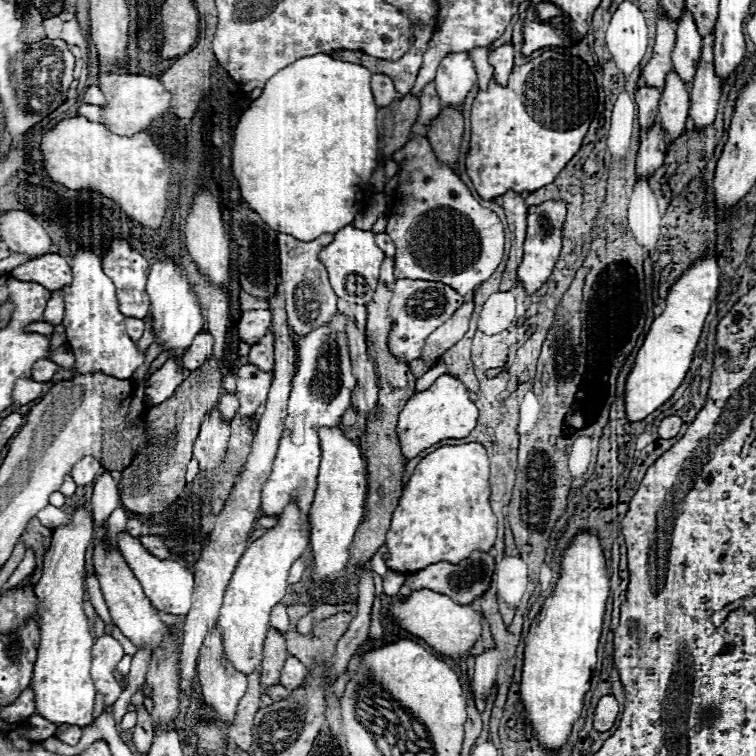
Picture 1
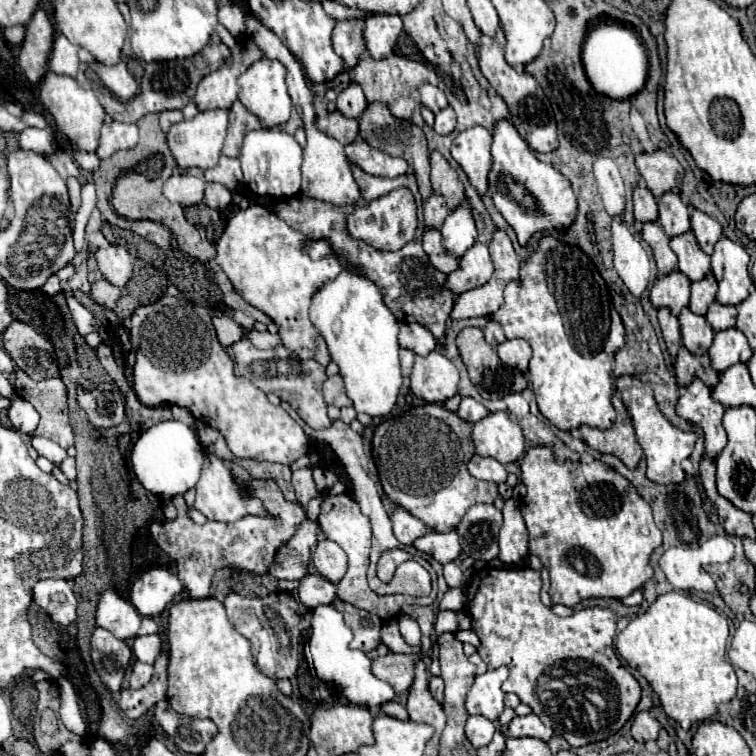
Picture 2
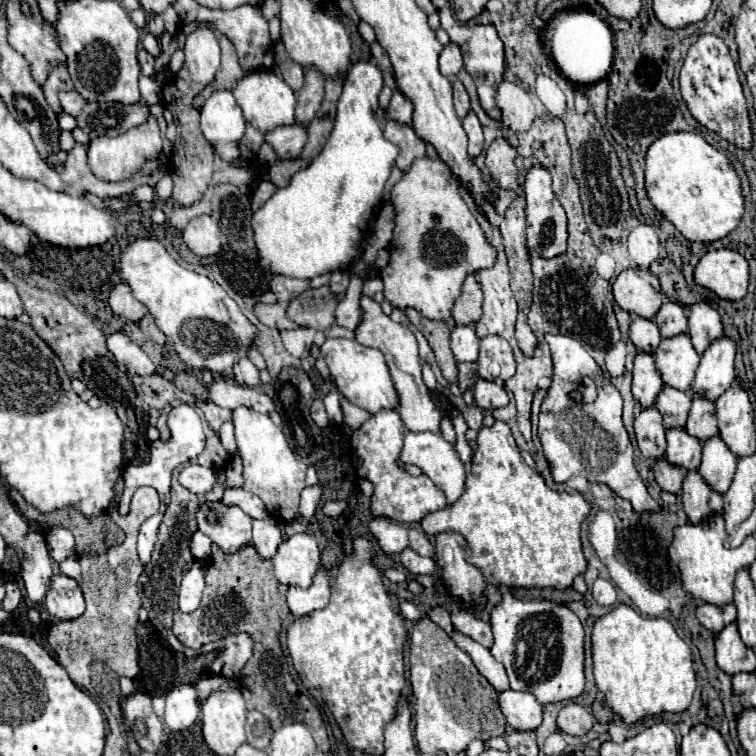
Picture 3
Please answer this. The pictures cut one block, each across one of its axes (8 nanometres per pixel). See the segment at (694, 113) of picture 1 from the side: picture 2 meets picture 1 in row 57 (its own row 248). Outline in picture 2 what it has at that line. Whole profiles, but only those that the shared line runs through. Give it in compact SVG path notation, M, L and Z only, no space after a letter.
M692 210L692 216L690 218L692 218L692 232L694 232L700 248L706 254L712 254L714 244L722 236L720 224L714 218L710 218L708 214L704 214L702 210Z

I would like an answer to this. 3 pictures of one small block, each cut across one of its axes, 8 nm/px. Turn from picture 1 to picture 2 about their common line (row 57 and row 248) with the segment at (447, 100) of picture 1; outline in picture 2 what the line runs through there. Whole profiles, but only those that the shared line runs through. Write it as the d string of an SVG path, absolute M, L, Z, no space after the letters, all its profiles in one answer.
M464 200L456 210L448 214L440 232L444 248L456 256L462 256L476 242L476 224L468 200Z

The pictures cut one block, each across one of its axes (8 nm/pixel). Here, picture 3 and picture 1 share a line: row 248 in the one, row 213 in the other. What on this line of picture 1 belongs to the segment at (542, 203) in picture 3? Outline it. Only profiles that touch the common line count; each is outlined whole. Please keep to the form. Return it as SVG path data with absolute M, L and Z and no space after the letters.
M544 202L534 208L534 212L528 214L528 234L524 242L524 260L518 266L518 280L522 282L528 296L532 296L536 290L542 288L542 284L548 280L548 276L554 270L554 264L558 260L560 248L562 248L562 224L566 218L566 204L564 202Z

